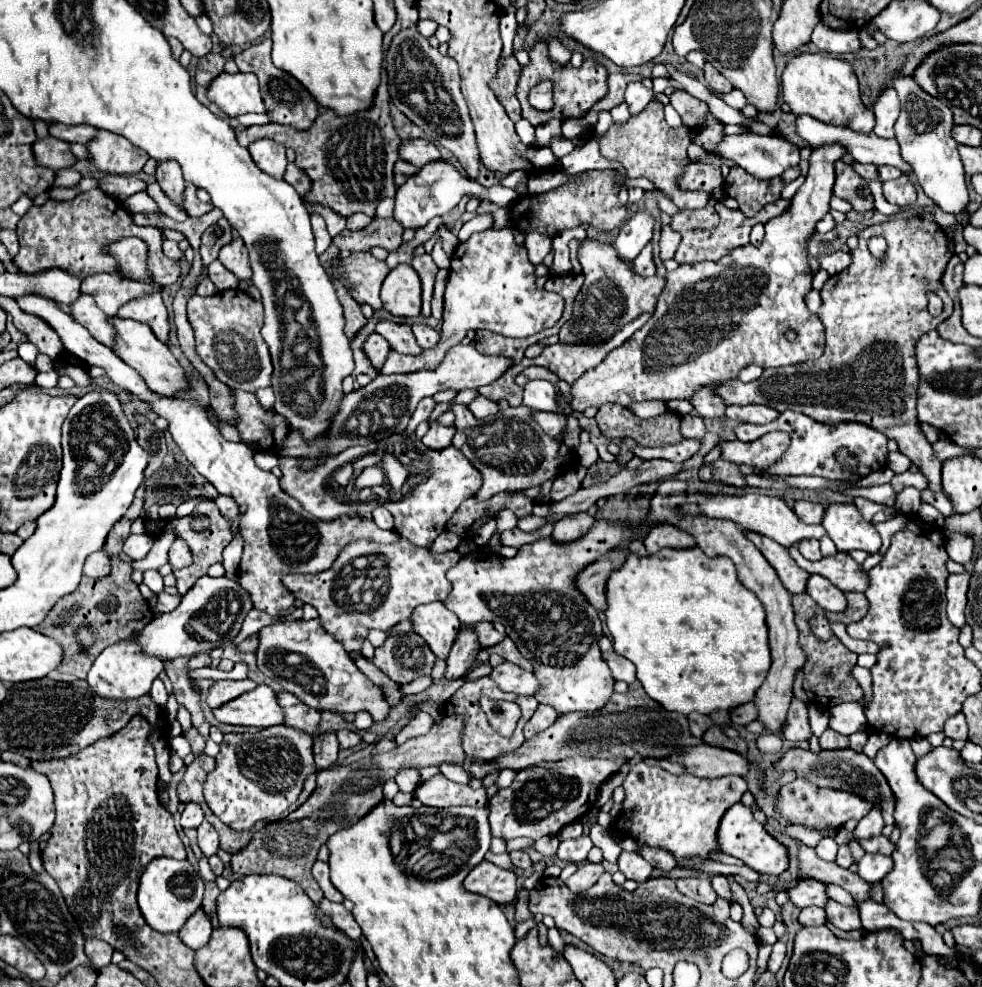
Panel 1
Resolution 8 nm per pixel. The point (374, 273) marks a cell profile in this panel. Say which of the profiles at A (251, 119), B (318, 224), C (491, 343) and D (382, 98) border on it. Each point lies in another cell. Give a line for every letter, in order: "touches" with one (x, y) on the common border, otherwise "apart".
A: apart
B: apart
C: apart
D: apart

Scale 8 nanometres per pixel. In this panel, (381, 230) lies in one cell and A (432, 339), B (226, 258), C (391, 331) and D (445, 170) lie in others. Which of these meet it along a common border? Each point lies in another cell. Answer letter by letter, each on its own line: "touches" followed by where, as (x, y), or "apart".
A: apart
B: apart
C: apart
D: touches (399, 222)

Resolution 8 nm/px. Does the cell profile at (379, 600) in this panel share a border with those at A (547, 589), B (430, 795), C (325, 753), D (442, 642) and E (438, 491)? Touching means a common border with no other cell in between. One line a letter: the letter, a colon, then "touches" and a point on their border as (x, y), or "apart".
A: touches (448, 579)
B: apart
C: apart
D: touches (426, 603)
E: touches (413, 543)

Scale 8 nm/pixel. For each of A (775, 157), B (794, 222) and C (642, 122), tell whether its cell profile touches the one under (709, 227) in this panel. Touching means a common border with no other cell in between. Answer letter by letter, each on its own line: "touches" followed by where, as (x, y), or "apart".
A: apart
B: touches (715, 260)
C: touches (696, 209)

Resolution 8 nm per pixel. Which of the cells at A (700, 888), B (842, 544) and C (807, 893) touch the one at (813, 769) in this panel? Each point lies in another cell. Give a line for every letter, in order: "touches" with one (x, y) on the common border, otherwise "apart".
A: apart
B: apart
C: apart

